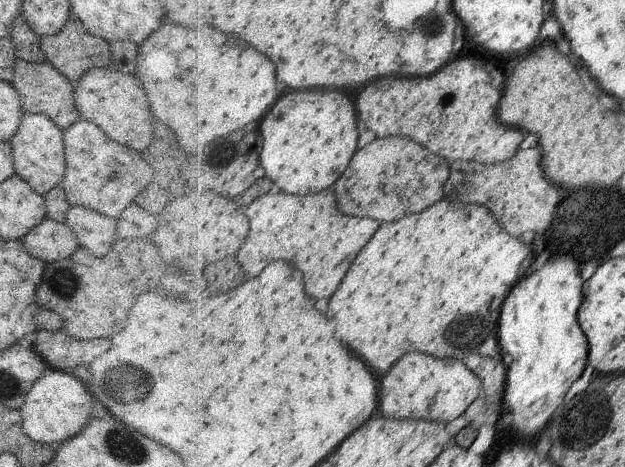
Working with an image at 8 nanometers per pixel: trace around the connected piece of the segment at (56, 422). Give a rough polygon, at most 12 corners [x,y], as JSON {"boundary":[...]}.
{"boundary":[[49,368],[18,409],[23,433],[58,447],[93,418],[94,397]]}

